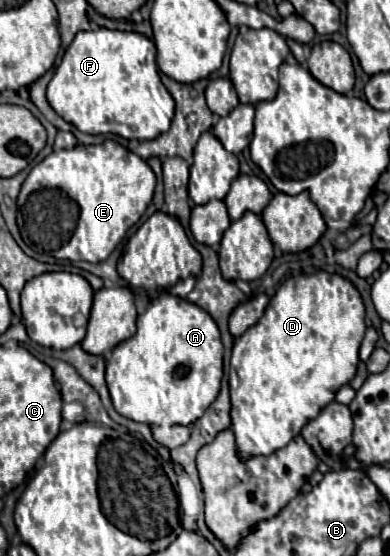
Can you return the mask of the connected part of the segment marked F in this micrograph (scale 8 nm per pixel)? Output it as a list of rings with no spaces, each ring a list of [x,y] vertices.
[[[99,27],[95,31],[79,31],[73,43],[67,47],[61,65],[57,67],[53,79],[47,85],[47,99],[49,105],[61,115],[67,123],[73,123],[79,131],[89,135],[105,135],[115,133],[125,139],[155,139],[161,133],[169,131],[175,101],[171,93],[161,83],[157,71],[157,47],[153,39],[137,31],[113,31]]]

